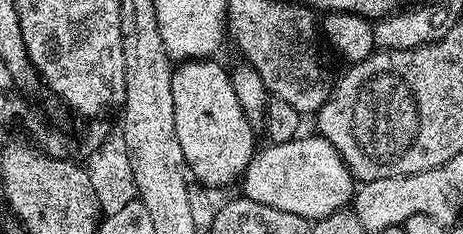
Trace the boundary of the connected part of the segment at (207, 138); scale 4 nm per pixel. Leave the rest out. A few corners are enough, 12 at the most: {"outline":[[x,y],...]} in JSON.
{"outline":[[210,57],[171,77],[188,174],[224,189],[255,132],[232,74]]}

